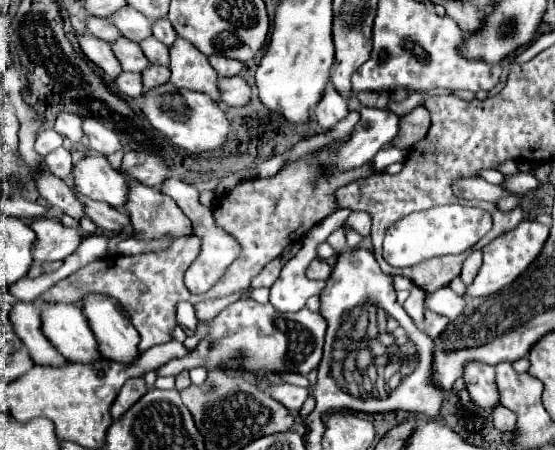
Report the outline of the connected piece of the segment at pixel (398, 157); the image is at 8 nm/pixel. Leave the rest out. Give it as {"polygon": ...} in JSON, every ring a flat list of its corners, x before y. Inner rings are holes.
{"polygon":[[397,148,381,149,372,159,372,167,375,174,383,172,387,166,393,163,402,163,407,157,408,151]]}

